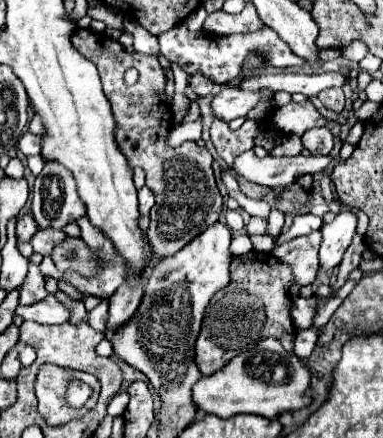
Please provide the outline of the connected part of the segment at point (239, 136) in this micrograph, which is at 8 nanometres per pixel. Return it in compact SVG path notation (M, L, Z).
M213 121L211 125L211 141L215 145L215 151L219 153L219 157L233 167L237 155L241 155L243 151L253 147L253 139L259 135L263 123L259 121L245 121L241 125L239 131L231 131L229 125L225 121Z

